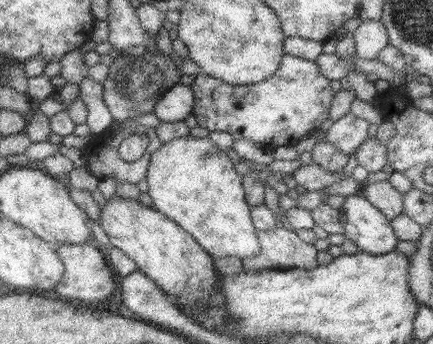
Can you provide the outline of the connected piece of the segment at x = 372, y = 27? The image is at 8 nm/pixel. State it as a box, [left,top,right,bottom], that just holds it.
[354,19,389,60]

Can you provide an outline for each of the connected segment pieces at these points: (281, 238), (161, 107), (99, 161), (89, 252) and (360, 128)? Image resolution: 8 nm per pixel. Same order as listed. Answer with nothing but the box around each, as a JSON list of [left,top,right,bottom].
[[243,225,319,271],[153,85,195,122],[86,124,163,185],[56,242,114,304],[324,112,369,155]]

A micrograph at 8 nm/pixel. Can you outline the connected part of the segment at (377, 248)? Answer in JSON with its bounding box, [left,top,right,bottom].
[339,196,399,255]

